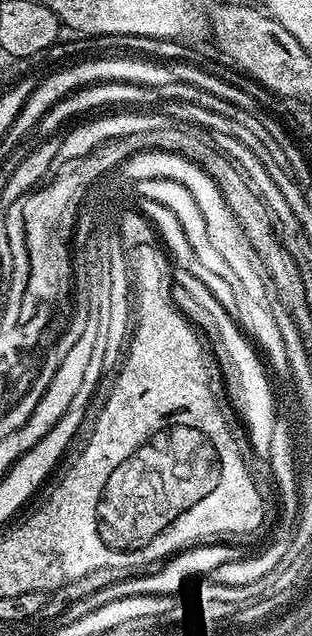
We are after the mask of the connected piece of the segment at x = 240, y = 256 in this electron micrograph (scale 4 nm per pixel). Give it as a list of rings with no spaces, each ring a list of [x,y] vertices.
[[[160,149],[138,150],[124,162],[122,160],[119,163],[118,174],[121,179],[130,184],[150,178],[166,178],[167,181],[181,183],[198,202],[198,208],[205,215],[206,226],[209,227],[209,239],[213,242],[213,247],[223,253],[223,258],[232,260],[232,264],[236,264],[236,268],[240,268],[240,264],[244,264],[244,268],[252,268],[252,264],[258,262],[256,254],[252,252],[252,248],[244,236],[245,231],[241,223],[234,217],[234,212],[226,206],[225,198],[218,190],[217,184],[196,163],[184,158],[183,153],[164,152]]]

